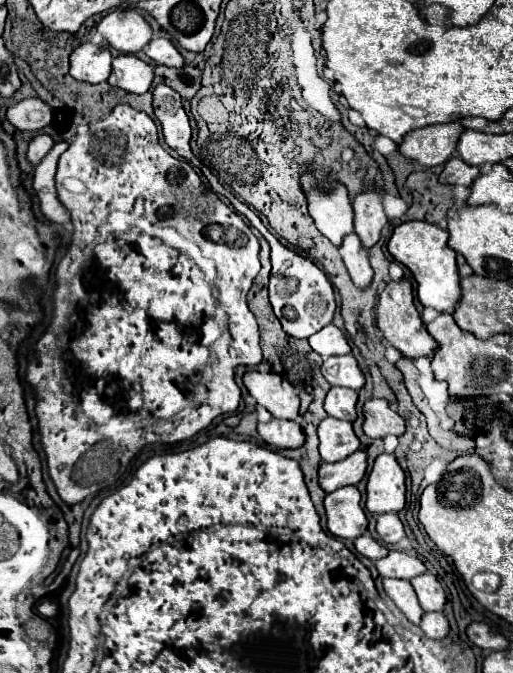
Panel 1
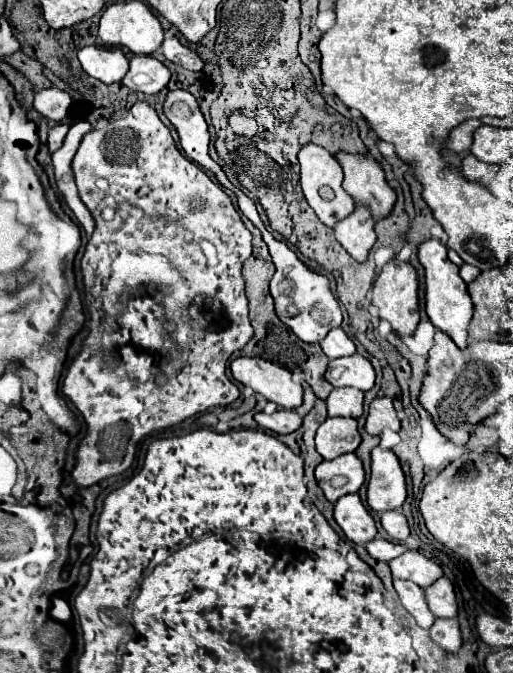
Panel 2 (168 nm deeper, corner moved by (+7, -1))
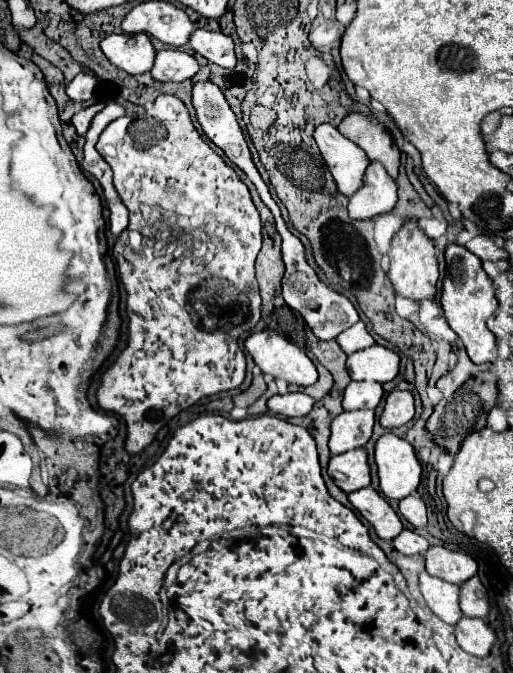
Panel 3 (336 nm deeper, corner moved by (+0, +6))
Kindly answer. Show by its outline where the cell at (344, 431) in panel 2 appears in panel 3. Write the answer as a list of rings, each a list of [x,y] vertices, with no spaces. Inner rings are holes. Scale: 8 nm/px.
[[[353,410],[335,416],[331,422],[331,438],[329,438],[331,454],[363,448],[371,438],[373,422],[375,422],[373,410]]]

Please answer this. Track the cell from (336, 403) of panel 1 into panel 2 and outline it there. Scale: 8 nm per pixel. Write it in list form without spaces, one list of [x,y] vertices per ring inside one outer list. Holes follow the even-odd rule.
[[[354,387],[334,389],[328,399],[328,415],[330,417],[352,417],[358,419],[364,413],[364,391]]]

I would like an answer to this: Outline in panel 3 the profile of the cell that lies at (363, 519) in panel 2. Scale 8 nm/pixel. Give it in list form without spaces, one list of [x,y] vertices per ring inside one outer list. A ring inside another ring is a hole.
[[[371,486],[351,492],[349,502],[351,502],[353,510],[373,526],[373,530],[379,538],[389,542],[389,540],[393,540],[393,536],[397,536],[403,530],[403,524],[401,524],[397,512]]]

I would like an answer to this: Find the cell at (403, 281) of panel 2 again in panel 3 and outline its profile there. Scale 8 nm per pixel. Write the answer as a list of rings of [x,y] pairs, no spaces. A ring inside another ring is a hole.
[[[405,222],[399,232],[391,240],[391,252],[389,252],[389,282],[393,284],[393,290],[397,296],[411,298],[415,302],[423,302],[435,296],[437,292],[437,278],[439,278],[439,266],[435,258],[435,248],[431,238],[427,238],[419,228],[417,222]]]

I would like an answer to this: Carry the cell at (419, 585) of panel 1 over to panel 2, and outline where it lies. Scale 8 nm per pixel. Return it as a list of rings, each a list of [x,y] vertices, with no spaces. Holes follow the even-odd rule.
[[[442,577],[442,579],[438,579],[438,583],[430,585],[426,589],[426,599],[436,617],[454,619],[458,615],[458,601],[456,601],[454,585],[450,579]]]

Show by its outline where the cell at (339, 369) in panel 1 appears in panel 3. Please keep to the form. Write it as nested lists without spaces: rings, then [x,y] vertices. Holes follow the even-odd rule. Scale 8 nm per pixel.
[[[373,344],[365,350],[353,352],[347,356],[347,370],[351,380],[373,380],[389,382],[399,372],[399,356],[379,344]]]

